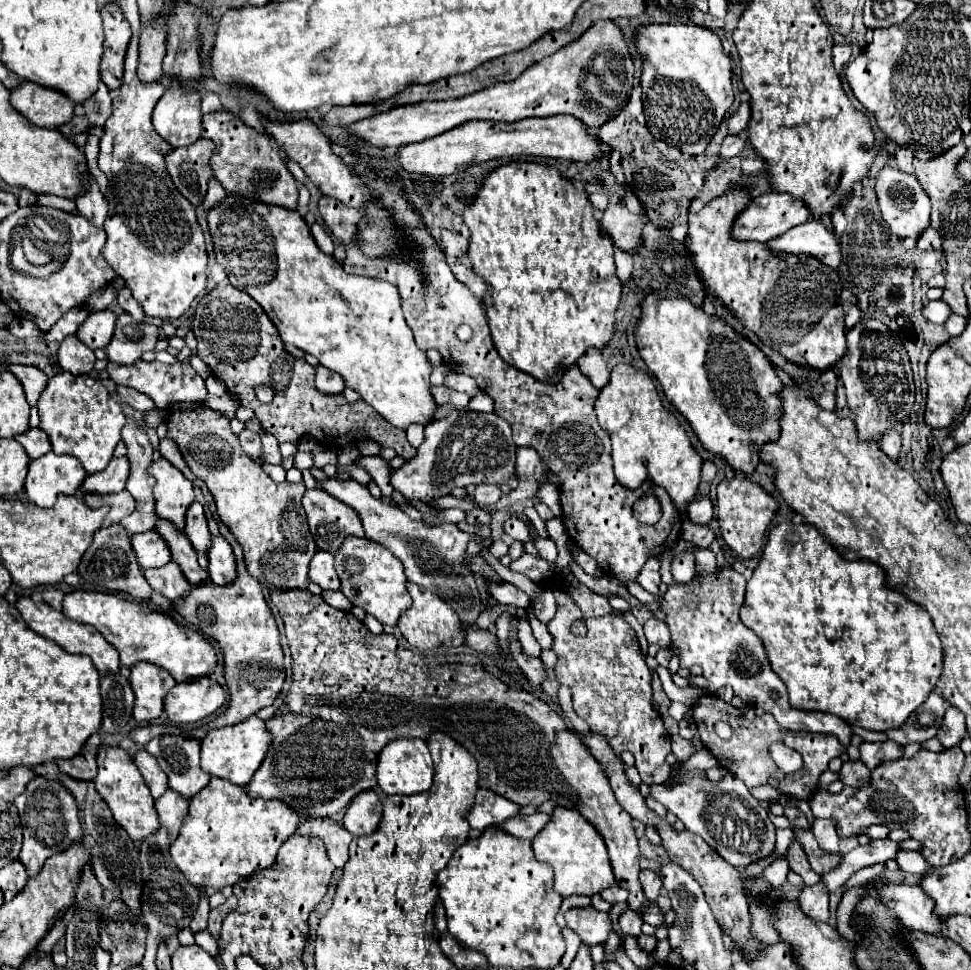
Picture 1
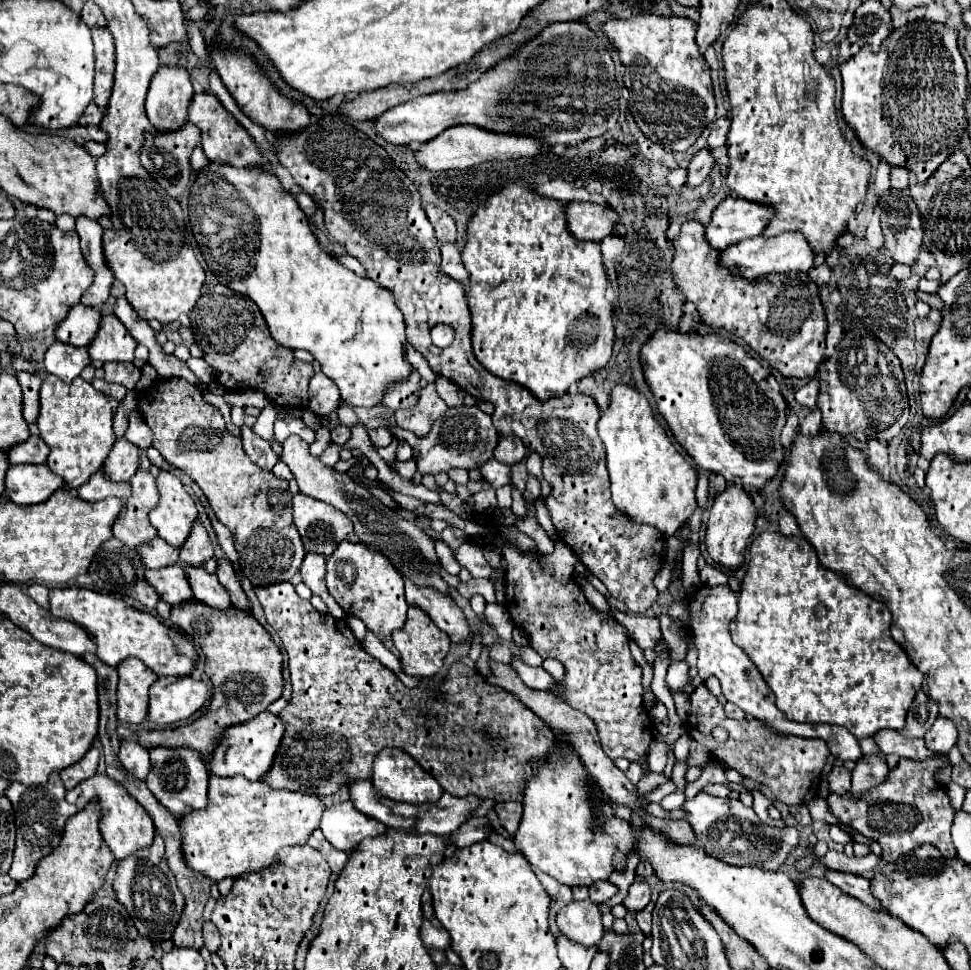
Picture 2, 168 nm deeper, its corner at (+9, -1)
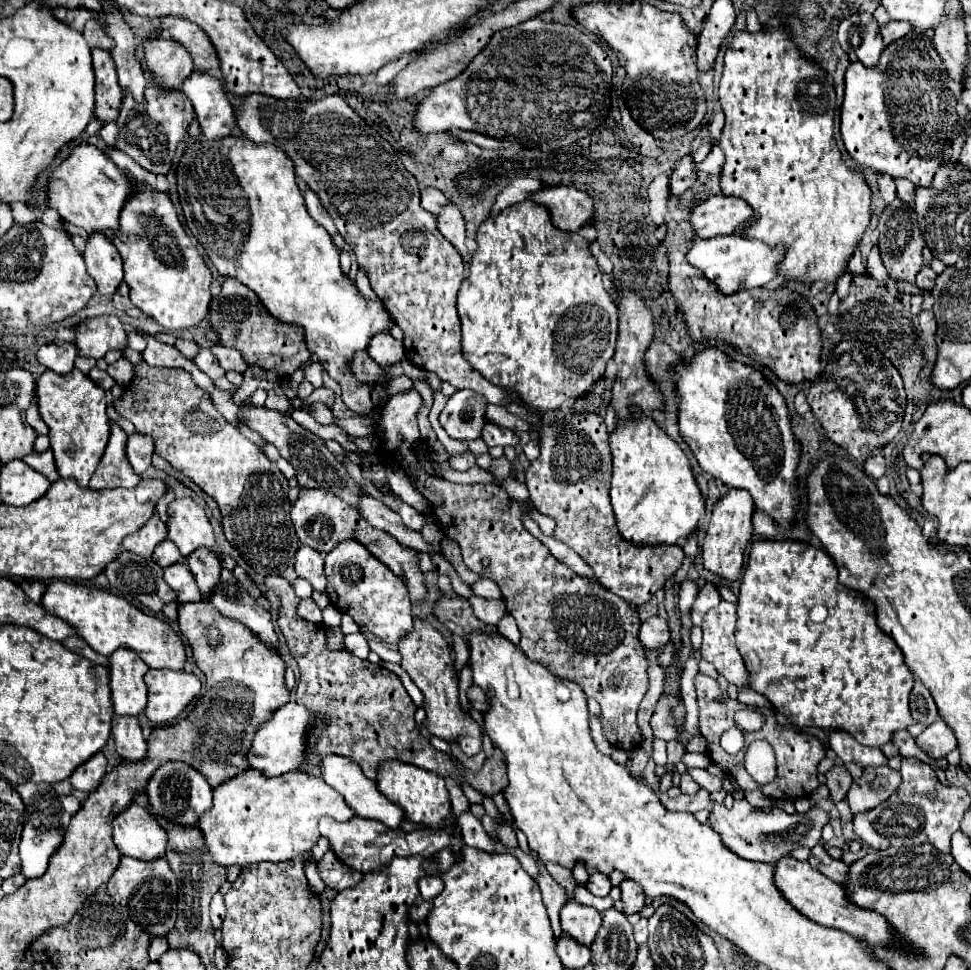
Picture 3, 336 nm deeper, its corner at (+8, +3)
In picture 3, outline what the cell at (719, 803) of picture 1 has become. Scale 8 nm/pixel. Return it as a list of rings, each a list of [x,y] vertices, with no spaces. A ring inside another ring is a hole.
[[[746,798],[734,800],[734,808],[726,808],[724,804],[714,802],[710,812],[710,826],[722,836],[722,842],[740,858],[774,864],[782,856],[788,856],[790,850],[798,846],[812,848],[822,838],[822,826],[828,824],[830,816],[826,810],[812,806],[806,814],[786,814],[784,810],[770,806],[770,808],[752,808]]]

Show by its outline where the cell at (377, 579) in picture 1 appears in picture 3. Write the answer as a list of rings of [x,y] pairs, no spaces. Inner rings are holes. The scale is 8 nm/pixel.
[[[340,542],[336,550],[328,552],[324,570],[328,578],[326,594],[330,598],[330,604],[340,612],[352,616],[360,630],[370,632],[392,646],[396,646],[412,630],[410,598],[404,580],[396,576],[388,566],[384,566],[378,558],[372,558],[372,554],[368,554],[360,542]]]

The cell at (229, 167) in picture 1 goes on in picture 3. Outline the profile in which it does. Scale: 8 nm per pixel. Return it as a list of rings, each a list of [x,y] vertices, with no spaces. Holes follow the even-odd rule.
[[[192,72],[180,88],[192,102],[202,134],[208,140],[230,136],[236,118],[230,100],[224,94],[222,80],[208,72]]]

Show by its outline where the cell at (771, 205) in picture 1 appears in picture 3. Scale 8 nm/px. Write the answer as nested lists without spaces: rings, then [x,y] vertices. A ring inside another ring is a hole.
[[[708,196],[690,210],[690,222],[696,236],[712,238],[718,234],[734,234],[742,224],[752,218],[752,208],[740,198],[732,196]]]

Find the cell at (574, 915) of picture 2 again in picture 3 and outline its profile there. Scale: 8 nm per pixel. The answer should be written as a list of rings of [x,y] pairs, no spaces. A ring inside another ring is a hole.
[[[568,900],[560,910],[560,922],[564,934],[572,936],[576,942],[584,946],[590,946],[592,938],[596,936],[596,930],[600,928],[602,918],[596,908],[582,906],[574,900]]]

